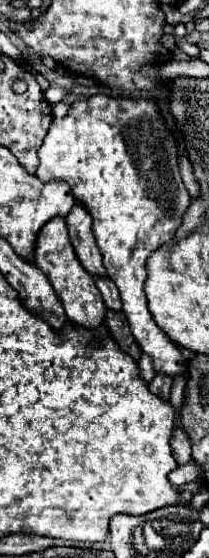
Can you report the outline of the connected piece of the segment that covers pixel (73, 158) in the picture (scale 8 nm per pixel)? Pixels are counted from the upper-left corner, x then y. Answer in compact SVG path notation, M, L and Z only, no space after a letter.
M97 94L83 102L73 102L69 114L65 118L55 118L51 128L39 148L39 168L37 178L41 182L63 180L71 186L71 192L77 202L85 206L85 210L93 218L93 236L103 254L103 264L109 272L109 278L117 284L123 300L123 312L131 324L131 334L135 336L139 348L151 358L155 374L169 378L187 378L187 360L179 352L179 348L163 334L163 330L153 322L147 310L147 298L143 292L143 284L147 280L147 260L151 252L167 244L179 224L183 222L183 214L191 204L191 196L183 186L179 174L179 146L175 136L165 126L161 118L159 106L153 100L137 100L137 98L113 98L109 94Z

